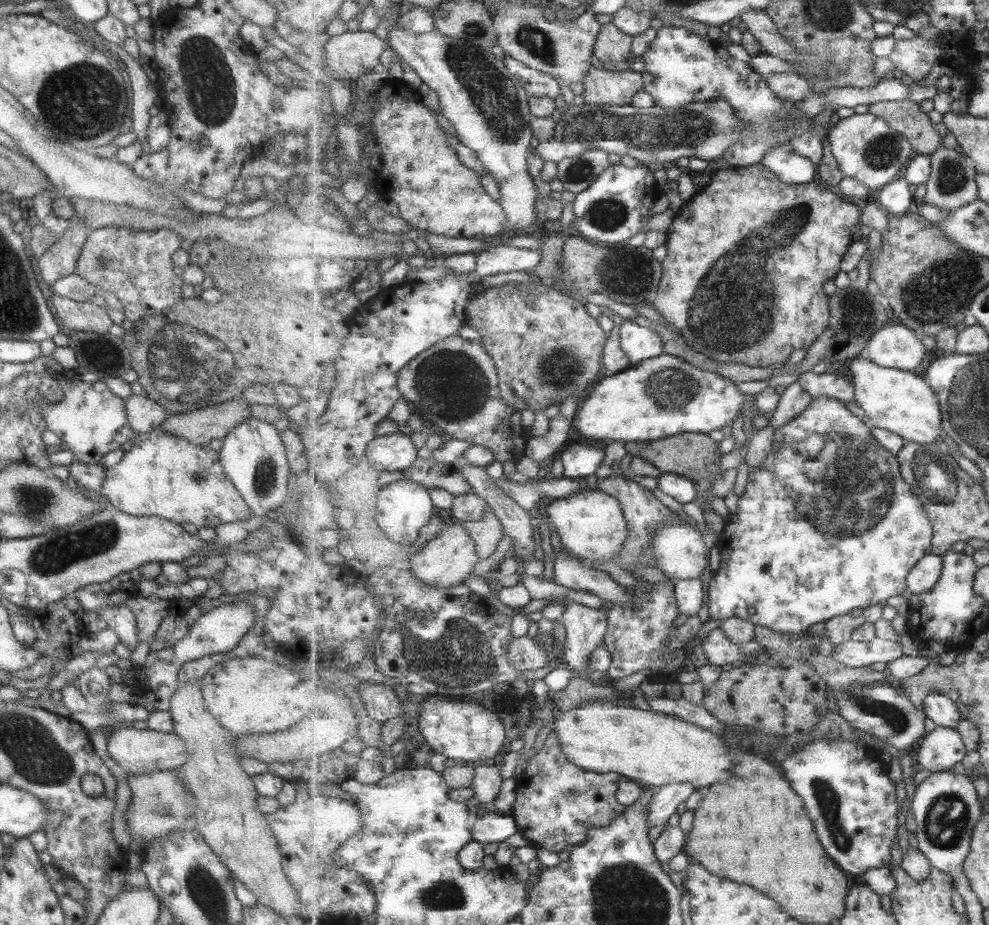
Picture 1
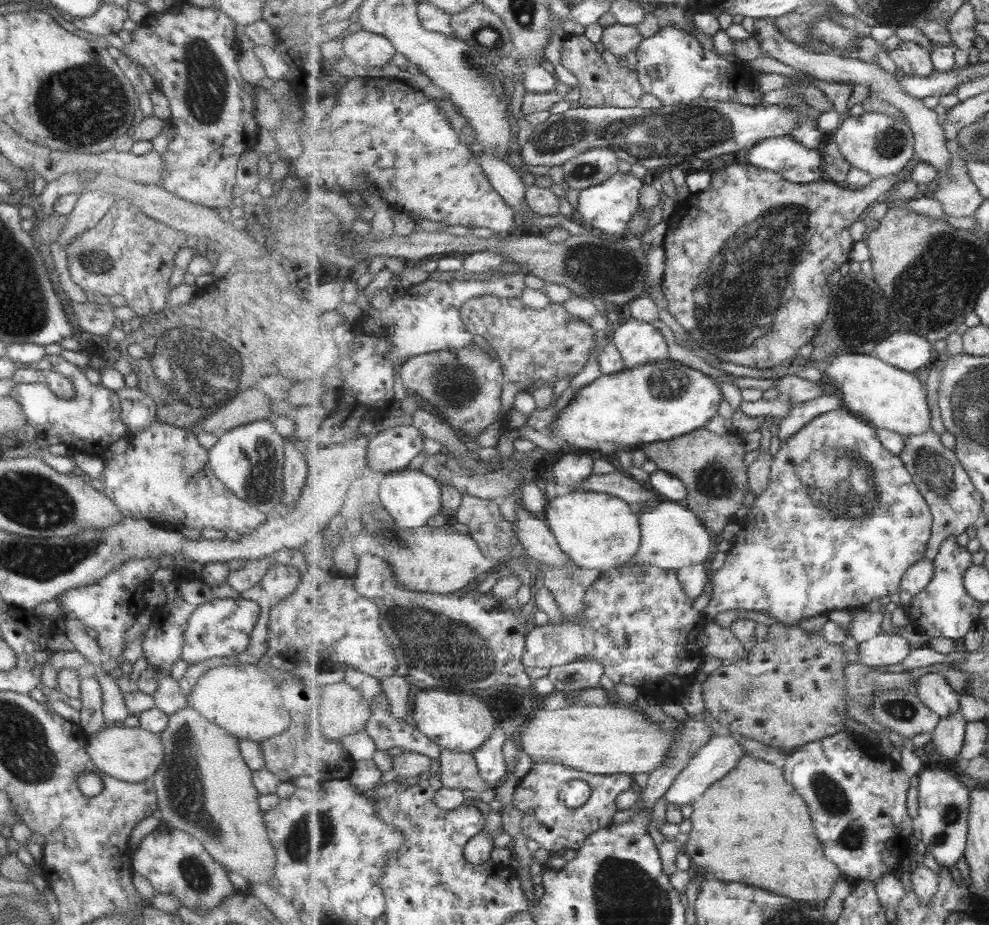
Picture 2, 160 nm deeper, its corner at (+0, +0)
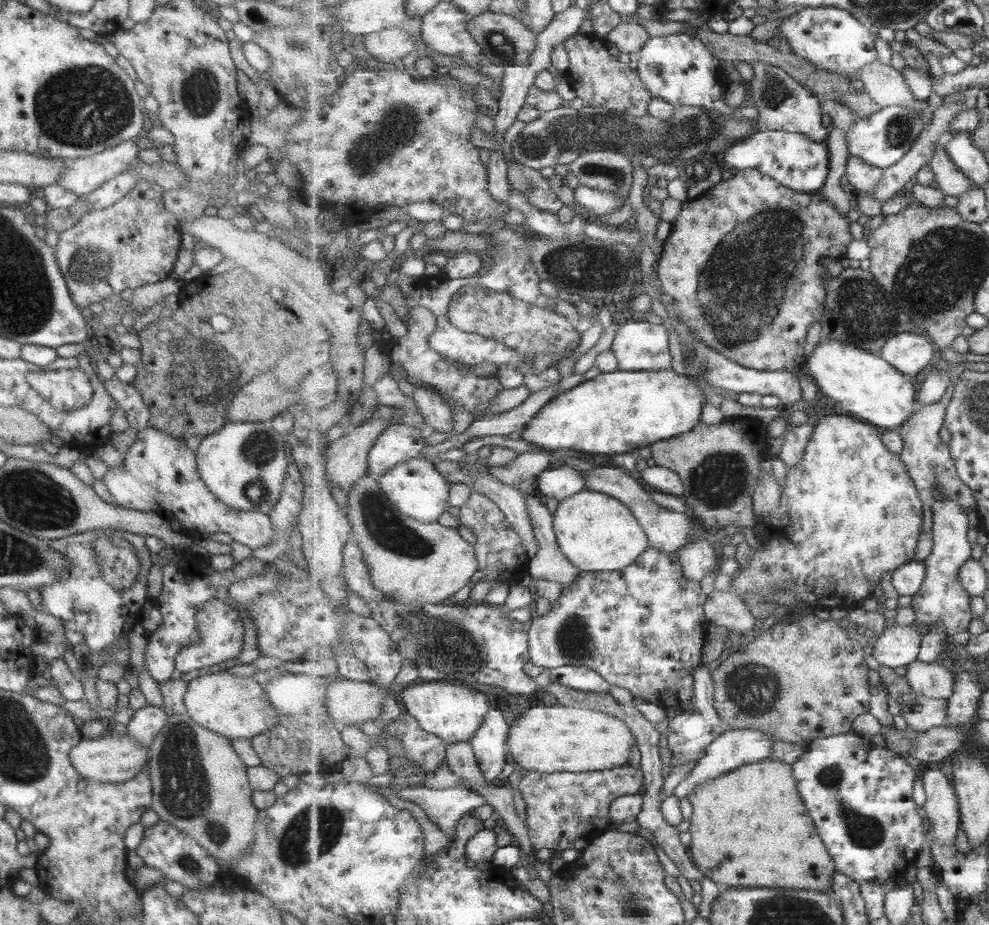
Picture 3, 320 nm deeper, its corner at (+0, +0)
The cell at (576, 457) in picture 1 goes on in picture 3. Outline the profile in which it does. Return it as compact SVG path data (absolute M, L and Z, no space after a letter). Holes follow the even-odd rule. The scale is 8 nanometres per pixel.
M555 466L542 472L536 486L543 497L554 497L559 503L587 488L584 475L571 466Z

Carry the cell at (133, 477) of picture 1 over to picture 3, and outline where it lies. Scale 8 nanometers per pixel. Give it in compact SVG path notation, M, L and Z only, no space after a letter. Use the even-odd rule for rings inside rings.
M148 426L137 430L133 444L124 454L122 465L113 468L108 467L108 471L102 476L101 480L119 507L147 511L153 506L158 509L159 515L170 521L177 522L183 529L197 530L204 536L214 532L226 532L233 541L248 546L252 550L259 550L262 546L269 544L273 537L273 530L268 515L260 512L235 510L217 500L197 474L194 454L195 452L187 449L185 438L176 439L169 436L168 433Z

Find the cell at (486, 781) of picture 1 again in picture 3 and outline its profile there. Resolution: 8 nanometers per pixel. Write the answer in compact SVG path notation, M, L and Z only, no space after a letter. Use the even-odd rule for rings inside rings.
M490 708L485 723L481 726L470 741L474 746L485 781L492 785L493 780L503 772L503 768L510 761L508 754L510 724L507 724L499 708Z

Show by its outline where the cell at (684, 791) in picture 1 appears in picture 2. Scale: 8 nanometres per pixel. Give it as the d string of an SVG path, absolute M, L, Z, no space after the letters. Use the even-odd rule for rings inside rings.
M717 733L714 737L690 760L684 772L677 777L673 787L669 788L666 794L668 804L673 803L679 806L692 804L694 800L701 798L711 786L725 779L732 770L738 766L740 760L746 756L745 748L739 744L739 740L727 733Z

